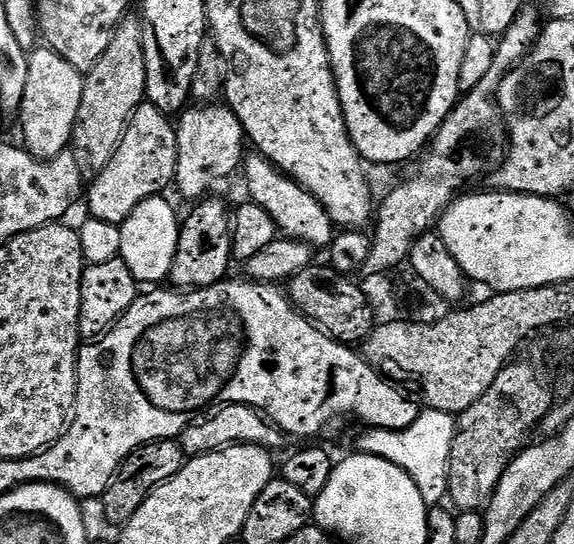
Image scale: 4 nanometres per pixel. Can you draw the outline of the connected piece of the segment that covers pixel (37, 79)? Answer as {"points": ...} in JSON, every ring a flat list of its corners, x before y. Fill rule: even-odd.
{"points":[[46,45,36,46,28,54,27,68,29,77,25,81,25,97,17,112,17,118,23,122,22,142,26,150,39,159,52,159,72,146,85,75]]}

